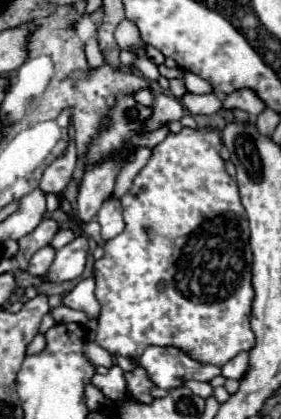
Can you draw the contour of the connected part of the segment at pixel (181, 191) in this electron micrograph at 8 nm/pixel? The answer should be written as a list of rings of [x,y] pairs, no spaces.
[[[183,128],[179,134],[169,134],[161,144],[153,148],[153,156],[147,162],[147,166],[135,176],[131,190],[121,198],[123,206],[123,220],[125,230],[109,240],[105,248],[105,256],[95,262],[95,296],[101,304],[99,314],[99,326],[97,326],[97,338],[95,342],[105,348],[111,354],[121,354],[131,360],[139,360],[143,350],[147,346],[175,346],[185,352],[189,352],[193,358],[197,358],[203,364],[227,364],[235,354],[243,350],[251,350],[255,344],[255,336],[249,328],[249,316],[251,316],[251,300],[253,300],[253,288],[251,288],[251,248],[249,248],[249,224],[245,216],[245,208],[239,198],[237,182],[225,172],[225,162],[219,156],[221,148],[221,136],[215,130],[191,130]]]

